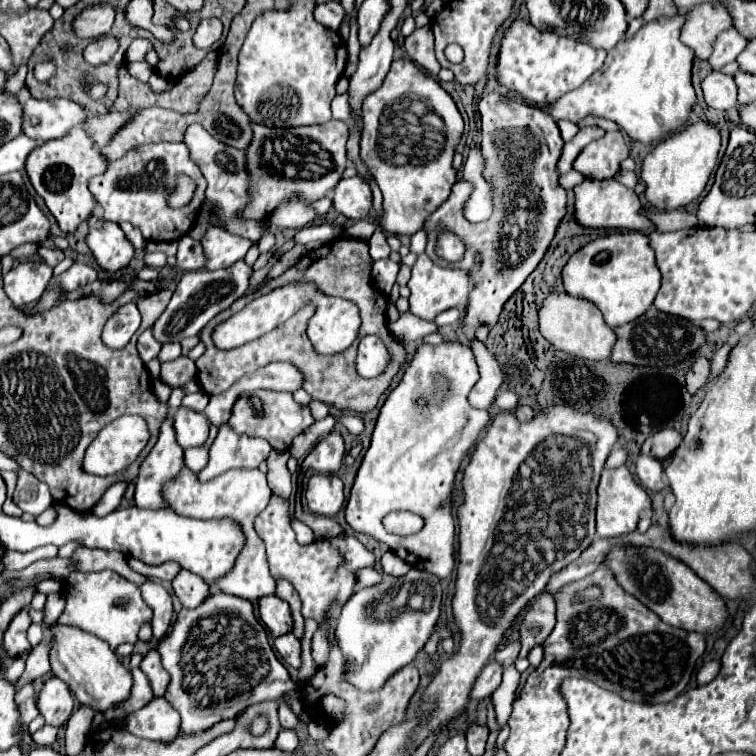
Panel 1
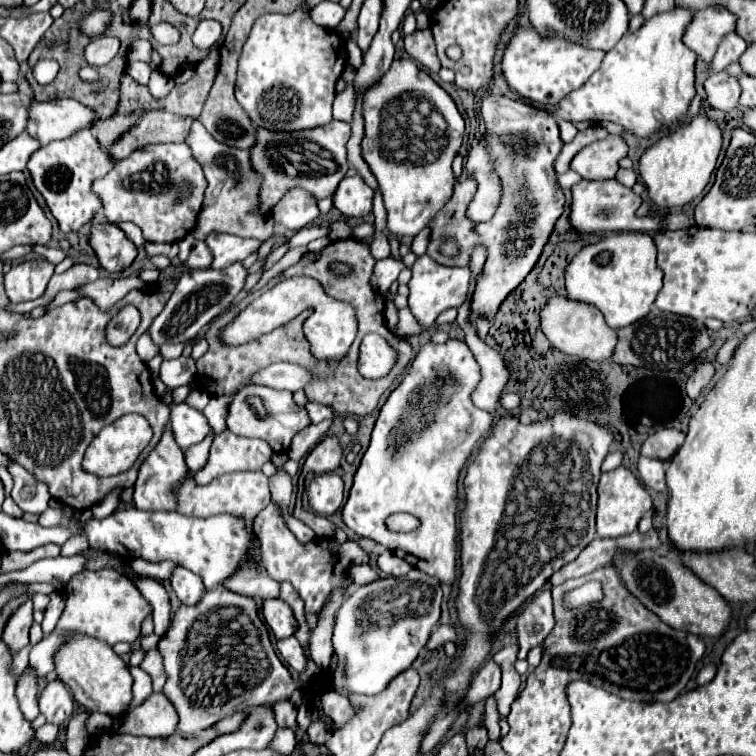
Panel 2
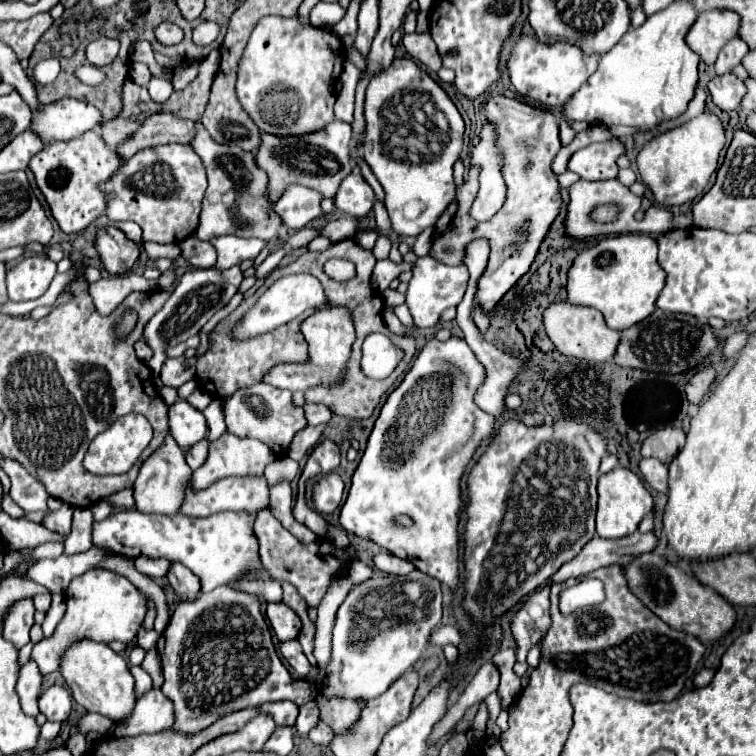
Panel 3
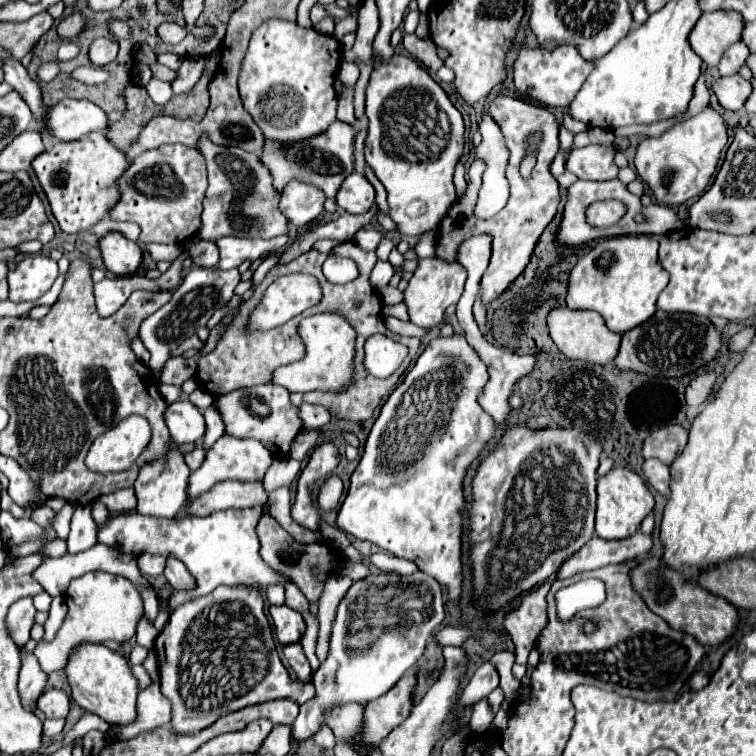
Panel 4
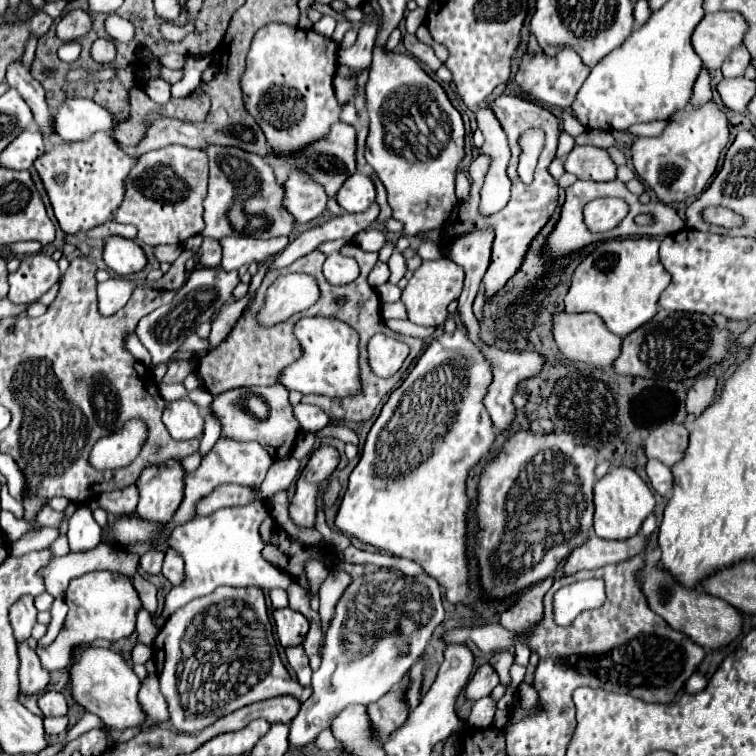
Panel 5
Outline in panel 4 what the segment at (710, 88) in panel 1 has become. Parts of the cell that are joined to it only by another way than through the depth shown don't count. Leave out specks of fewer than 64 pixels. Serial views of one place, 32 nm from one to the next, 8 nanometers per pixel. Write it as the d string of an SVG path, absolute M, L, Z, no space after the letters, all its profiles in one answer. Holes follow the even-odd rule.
M736 74L736 76L720 78L718 82L712 84L712 90L716 92L718 102L726 110L740 110L744 108L748 96L752 94L752 84Z

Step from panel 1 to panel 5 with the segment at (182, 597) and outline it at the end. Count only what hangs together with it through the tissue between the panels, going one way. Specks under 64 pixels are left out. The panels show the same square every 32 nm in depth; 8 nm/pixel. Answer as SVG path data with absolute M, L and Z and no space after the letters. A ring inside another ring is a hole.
M172 548L166 550L164 554L164 562L162 562L162 574L172 582L178 584L184 578L184 562L180 558L180 554Z

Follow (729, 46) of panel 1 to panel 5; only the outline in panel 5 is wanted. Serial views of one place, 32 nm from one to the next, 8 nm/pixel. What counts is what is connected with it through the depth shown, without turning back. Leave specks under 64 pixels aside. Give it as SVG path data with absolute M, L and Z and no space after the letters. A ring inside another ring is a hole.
M736 48L736 52L732 52L732 56L722 64L722 74L724 78L738 78L744 76L744 70L750 64L750 56L746 48Z

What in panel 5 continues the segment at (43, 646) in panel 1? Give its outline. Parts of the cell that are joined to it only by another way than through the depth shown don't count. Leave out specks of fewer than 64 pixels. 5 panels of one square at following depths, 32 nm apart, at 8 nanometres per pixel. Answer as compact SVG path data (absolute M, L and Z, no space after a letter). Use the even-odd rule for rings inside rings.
M110 570L88 572L74 578L66 590L66 604L70 610L64 622L64 630L60 630L58 638L50 646L36 648L36 654L48 672L68 666L72 657L72 646L78 646L82 642L92 642L98 638L110 642L128 638L136 628L136 612L142 606L138 592L132 586L132 580L124 574Z

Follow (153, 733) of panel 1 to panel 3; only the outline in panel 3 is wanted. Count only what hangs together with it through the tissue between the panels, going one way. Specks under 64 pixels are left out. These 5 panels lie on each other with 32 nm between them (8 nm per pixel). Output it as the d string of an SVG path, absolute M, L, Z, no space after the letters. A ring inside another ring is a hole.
M152 688L138 698L132 720L128 724L116 724L112 736L138 736L138 734L156 734L160 730L170 730L174 724L172 702L162 694L160 688Z

